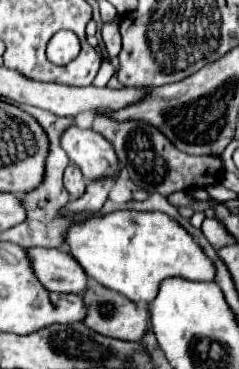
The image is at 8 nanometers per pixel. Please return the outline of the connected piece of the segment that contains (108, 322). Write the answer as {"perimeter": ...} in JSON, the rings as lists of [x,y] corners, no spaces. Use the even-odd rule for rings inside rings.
{"perimeter":[[[89,282],[87,292],[83,294],[83,300],[87,302],[87,318],[85,324],[103,334],[103,336],[111,336],[111,338],[119,338],[119,340],[141,340],[147,330],[149,330],[149,310],[137,306],[135,302],[131,302],[129,298],[125,298],[123,294],[109,290],[97,282]]]}

